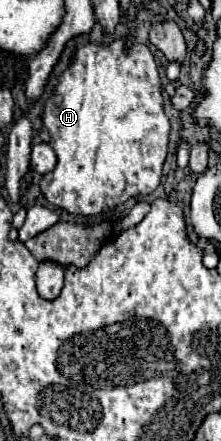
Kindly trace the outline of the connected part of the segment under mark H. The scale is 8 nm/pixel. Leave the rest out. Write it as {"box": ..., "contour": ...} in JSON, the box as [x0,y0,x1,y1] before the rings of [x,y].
{"box":[40,39,170,217],"contour":[[[118,39],[108,47],[92,43],[80,47],[72,65],[60,77],[56,93],[44,107],[40,137],[56,151],[58,163],[54,171],[42,177],[40,189],[48,203],[62,207],[68,213],[94,217],[122,205],[130,197],[146,197],[160,185],[162,165],[168,153],[170,121],[162,109],[158,67],[148,47],[132,45],[130,53],[124,53],[124,45],[124,39]]]}

